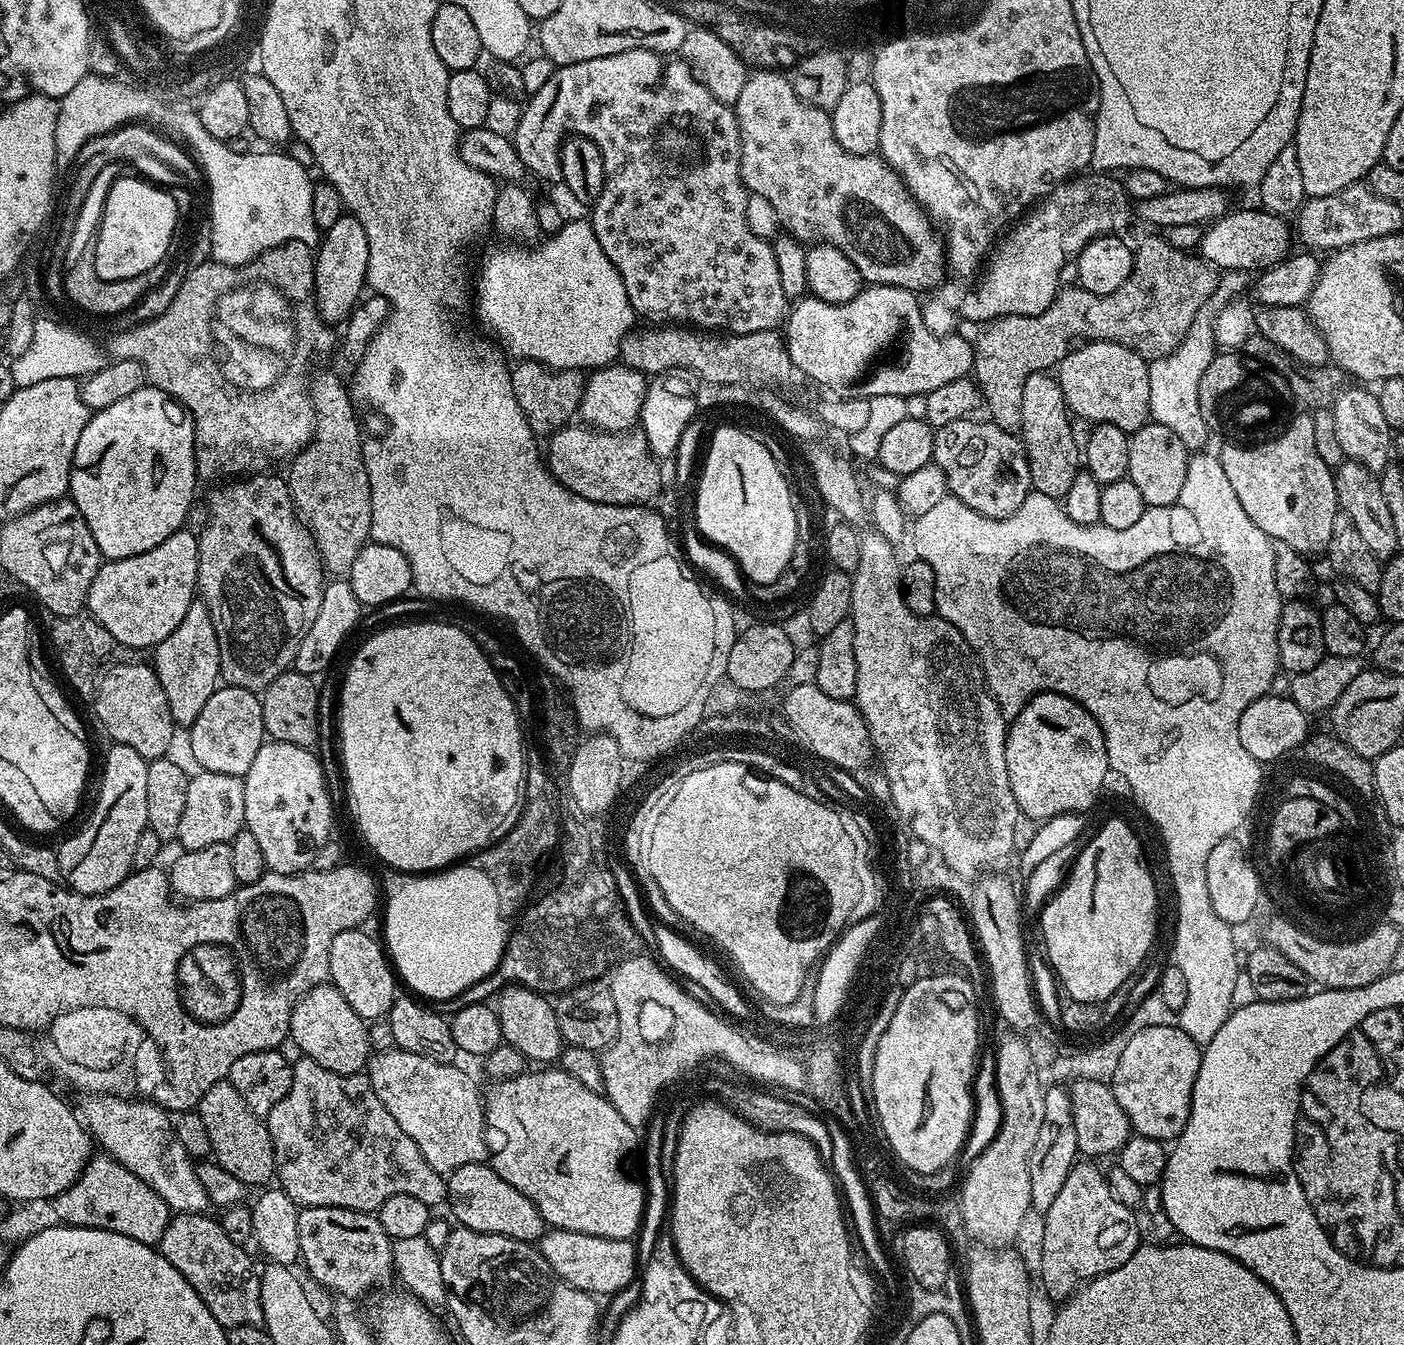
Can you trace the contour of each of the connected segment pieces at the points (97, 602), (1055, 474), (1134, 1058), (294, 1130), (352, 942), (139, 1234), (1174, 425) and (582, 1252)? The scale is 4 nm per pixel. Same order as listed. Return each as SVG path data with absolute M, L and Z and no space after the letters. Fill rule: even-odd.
M181 530L170 534L158 546L146 550L142 554L134 554L121 560L104 560L98 574L88 591L87 611L102 625L117 645L125 644L128 648L155 649L186 618L186 610L190 610L192 601L197 595L196 575L198 574L198 546L200 541L195 531Z
M1048 372L1030 374L1030 378L1026 378L1022 386L1018 435L1024 441L1024 449L1028 455L1032 487L1035 491L1046 494L1046 498L1063 501L1066 490L1070 490L1070 485L1074 482L1074 474L1082 470L1082 448L1078 440L1076 444L1076 432L1072 429L1072 423L1074 420L1069 413L1068 404L1064 401L1059 379Z
M1175 1023L1170 1025L1149 1026L1138 1030L1133 1036L1127 1037L1122 1056L1118 1058L1118 1066L1110 1081L1114 1098L1118 1098L1118 1106L1128 1115L1129 1125L1139 1135L1149 1136L1165 1142L1175 1141L1182 1134L1192 1109L1192 1091L1198 1078L1198 1066L1202 1048Z
M302 1058L292 1065L292 1081L286 1098L270 1110L266 1123L274 1146L275 1179L300 1208L349 1208L372 1214L394 1194L410 1194L410 1198L418 1198L418 1202L429 1206L443 1205L448 1199L447 1179L422 1158L422 1150L414 1146L414 1138L394 1122L386 1106L382 1106L382 1098L374 1094L367 1075L334 1074L326 1066Z
M351 928L338 934L338 938L330 942L328 975L331 983L336 985L342 998L346 998L346 1002L350 1002L352 1009L366 1022L385 1019L398 995L398 980L394 975L393 965L381 941L377 937L376 940L367 936L364 930Z
M107 1154L93 1155L88 1165L84 1167L83 1174L66 1190L62 1190L62 1194L58 1194L51 1201L50 1207L56 1211L56 1216L61 1225L71 1226L74 1228L97 1228L98 1230L110 1230L114 1234L122 1234L134 1238L143 1244L153 1246L159 1245L162 1234L166 1230L170 1219L170 1209L168 1203L162 1198L158 1198L158 1194L154 1194L154 1190L150 1190L150 1186L146 1186L146 1182L142 1182L137 1176L126 1166L113 1160Z
M1209 313L1196 315L1182 343L1162 359L1151 361L1148 368L1151 419L1178 434L1178 438L1190 452L1205 449L1210 435L1210 425L1198 409L1198 383L1218 351L1213 321Z
M549 1227L540 1237L538 1247L542 1258L546 1258L554 1274L561 1276L570 1286L597 1298L612 1296L615 1292L622 1291L638 1276L638 1248L632 1240L598 1238L594 1234Z

